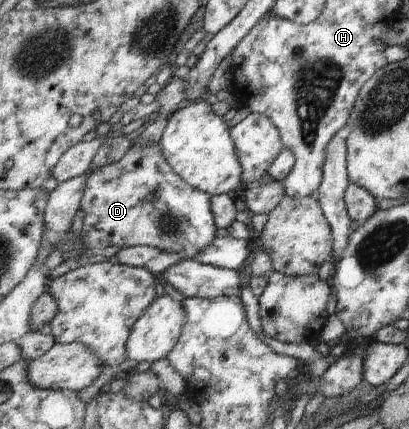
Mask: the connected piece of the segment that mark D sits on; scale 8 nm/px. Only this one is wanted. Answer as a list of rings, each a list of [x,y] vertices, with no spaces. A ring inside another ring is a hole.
[[[134,143],[122,160],[93,170],[86,183],[81,210],[85,214],[80,234],[82,240],[88,248],[92,248],[93,252],[106,246],[124,248],[148,245],[180,253],[184,261],[195,259],[200,251],[210,247],[215,242],[216,230],[218,230],[215,214],[212,212],[211,194],[188,184],[172,168],[172,165],[168,164],[158,144],[144,148]],[[154,194],[159,194],[159,199],[155,203],[150,200],[150,196]]]

